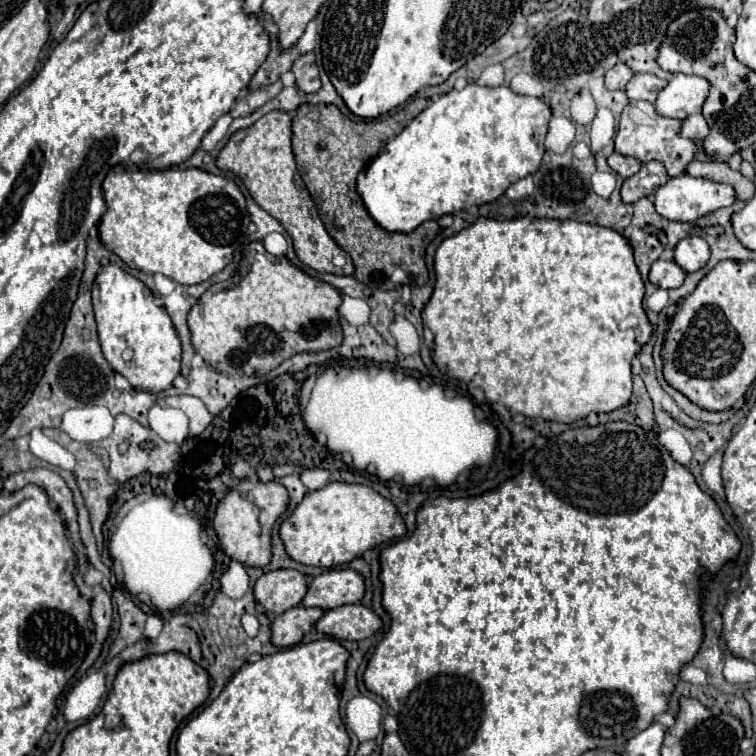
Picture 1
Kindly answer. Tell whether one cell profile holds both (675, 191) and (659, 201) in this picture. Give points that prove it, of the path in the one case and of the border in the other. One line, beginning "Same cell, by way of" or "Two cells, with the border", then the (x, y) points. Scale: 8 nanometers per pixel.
Same cell, by way of (659, 200)

